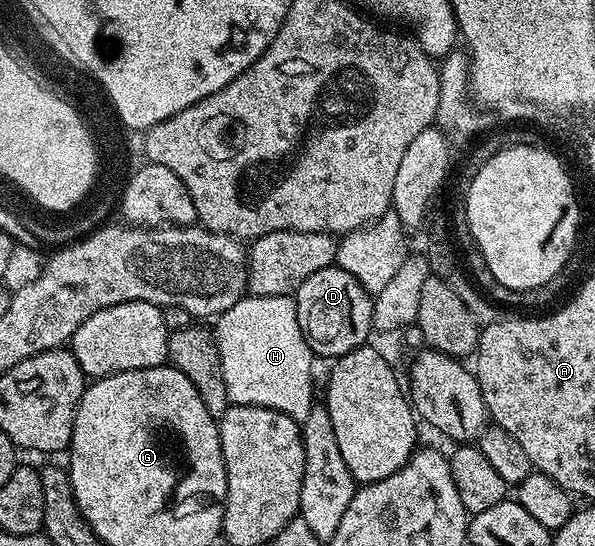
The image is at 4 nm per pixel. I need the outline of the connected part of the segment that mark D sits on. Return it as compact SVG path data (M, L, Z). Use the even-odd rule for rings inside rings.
M337 265L317 269L294 293L297 321L305 341L316 356L324 355L327 361L334 361L339 356L353 349L364 346L373 335L371 318L374 315L373 297L353 277Z

